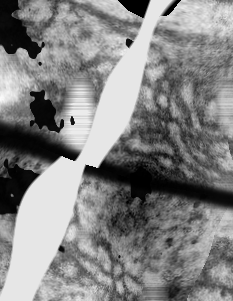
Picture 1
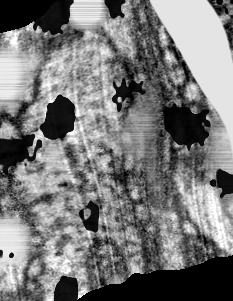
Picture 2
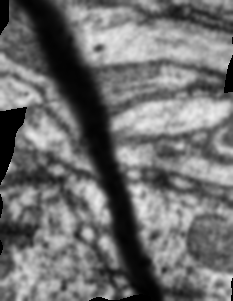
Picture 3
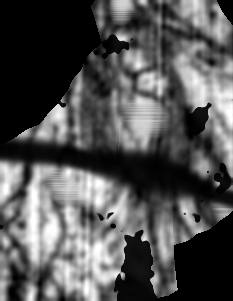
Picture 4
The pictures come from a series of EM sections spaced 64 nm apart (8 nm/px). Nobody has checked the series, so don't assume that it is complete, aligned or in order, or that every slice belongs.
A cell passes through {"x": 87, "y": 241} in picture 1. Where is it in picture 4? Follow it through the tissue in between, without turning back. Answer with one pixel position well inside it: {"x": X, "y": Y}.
{"x": 9, "y": 213}

